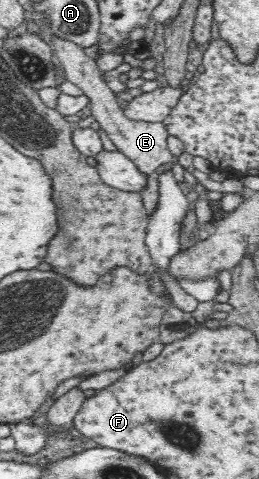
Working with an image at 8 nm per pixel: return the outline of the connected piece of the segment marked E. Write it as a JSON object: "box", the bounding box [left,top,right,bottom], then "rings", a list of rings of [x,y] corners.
{"box":[50,33,173,176],"rings":[[[51,33],[50,39],[53,42],[54,54],[61,62],[66,74],[66,80],[79,86],[89,97],[92,116],[99,122],[105,134],[114,142],[118,150],[135,162],[139,170],[147,173],[147,176],[164,162],[171,162],[173,159],[166,143],[168,132],[163,123],[143,122],[127,118],[125,111],[117,104],[117,94],[101,79],[102,70],[98,67],[97,61],[87,56],[82,46],[59,37],[57,33]]]}

